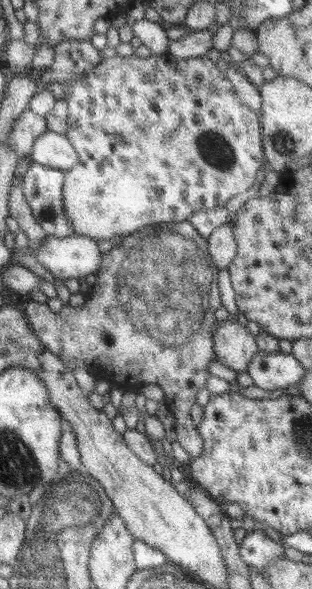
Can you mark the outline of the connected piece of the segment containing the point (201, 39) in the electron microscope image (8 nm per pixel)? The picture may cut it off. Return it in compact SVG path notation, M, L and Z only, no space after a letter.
M205 29L193 30L178 40L169 39L164 55L175 59L205 57L207 51L213 49L213 36L213 31Z

